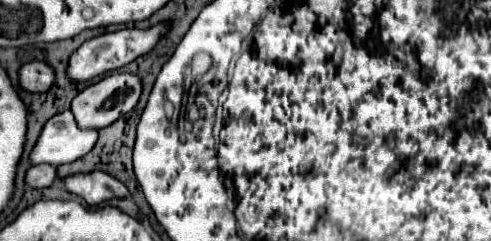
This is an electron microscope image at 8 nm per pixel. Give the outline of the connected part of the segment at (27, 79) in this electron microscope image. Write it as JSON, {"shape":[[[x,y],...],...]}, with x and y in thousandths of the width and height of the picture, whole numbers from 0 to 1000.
{"shape":[[[79,253],[51,261],[39,286],[39,353],[63,386],[96,378],[108,353],[108,328],[112,328],[108,286],[92,261],[79,261]]]}

